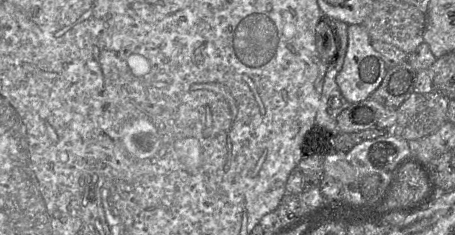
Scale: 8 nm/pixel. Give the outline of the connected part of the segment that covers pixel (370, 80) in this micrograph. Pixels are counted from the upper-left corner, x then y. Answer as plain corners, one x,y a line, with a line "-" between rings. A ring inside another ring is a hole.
348,25
347,35
347,51
336,83
349,103
357,103
377,89
387,68
372,47
372,40
363,25

